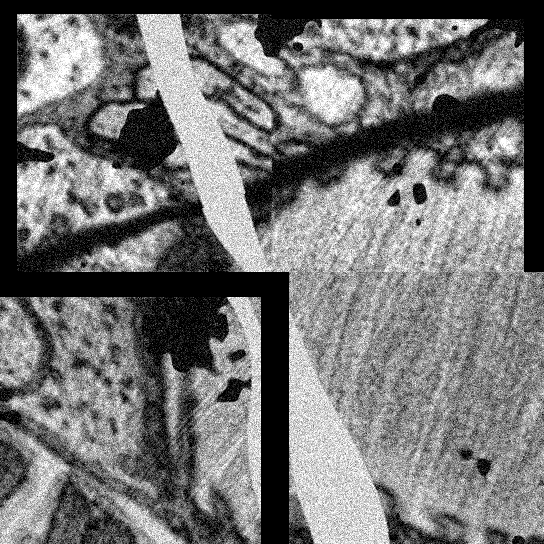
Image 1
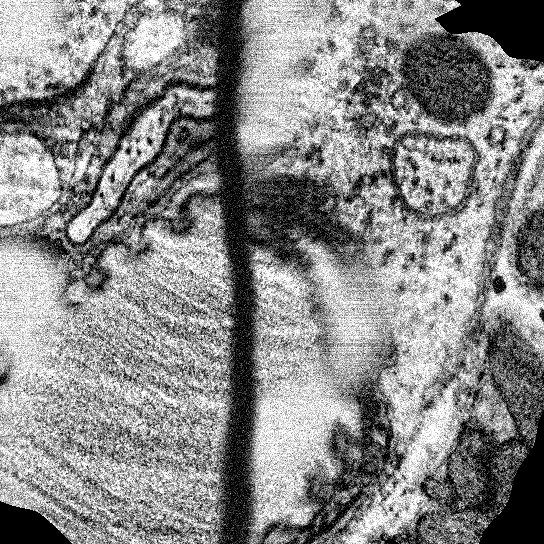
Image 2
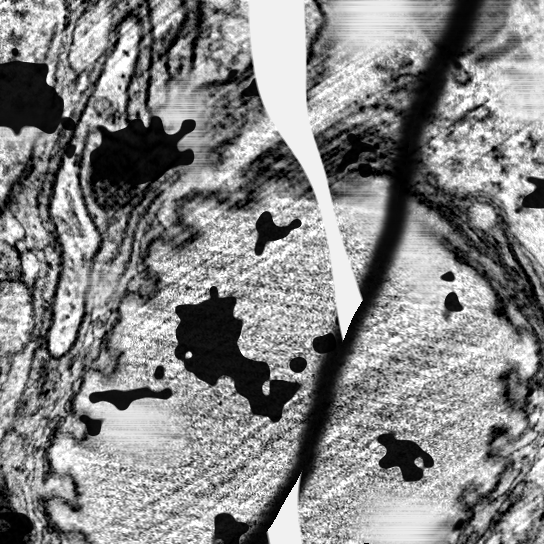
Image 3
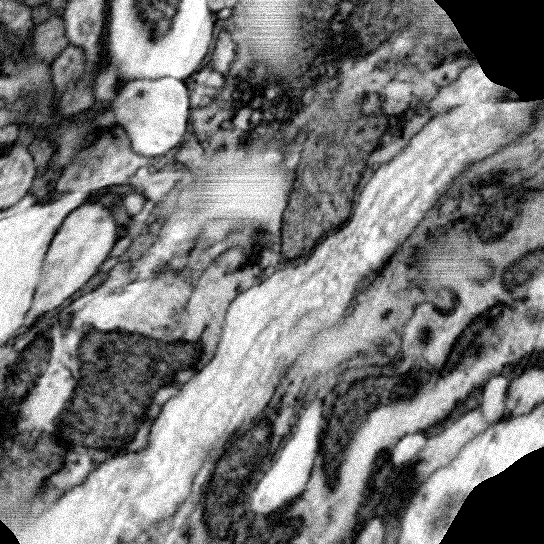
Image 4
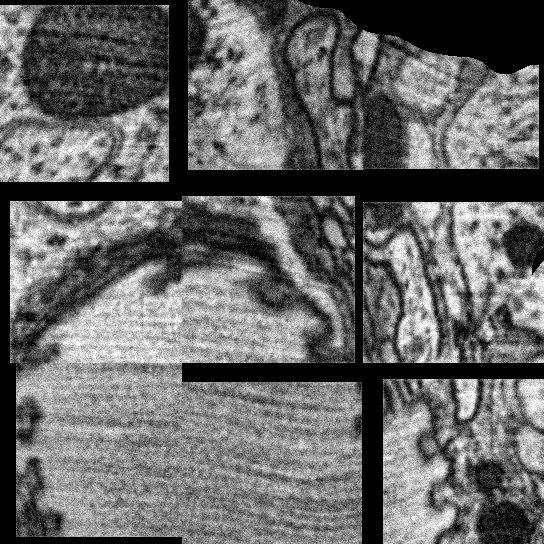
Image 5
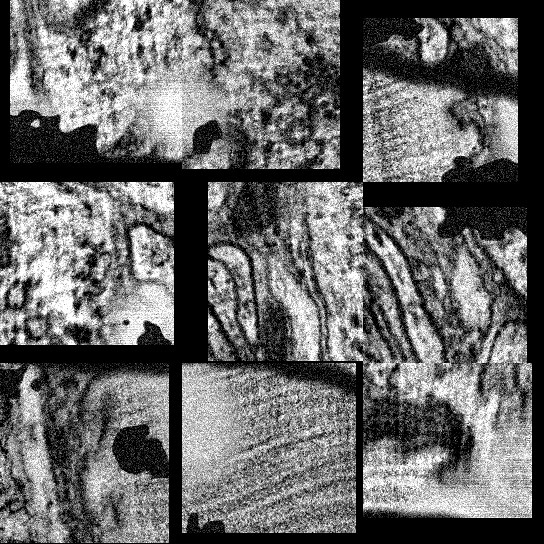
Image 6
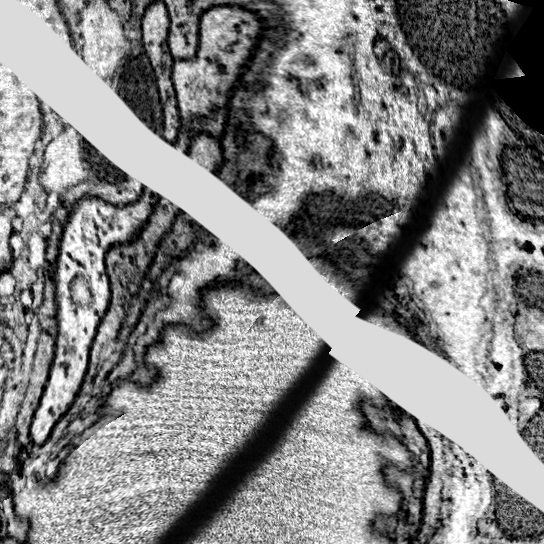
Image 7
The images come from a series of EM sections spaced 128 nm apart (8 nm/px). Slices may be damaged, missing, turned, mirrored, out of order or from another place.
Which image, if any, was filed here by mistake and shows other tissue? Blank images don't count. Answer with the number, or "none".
4

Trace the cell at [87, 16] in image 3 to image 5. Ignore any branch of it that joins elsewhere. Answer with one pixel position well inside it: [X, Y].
[422, 164]

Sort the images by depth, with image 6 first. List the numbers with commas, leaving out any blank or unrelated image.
6, 1, 2, 7, 5, 3

